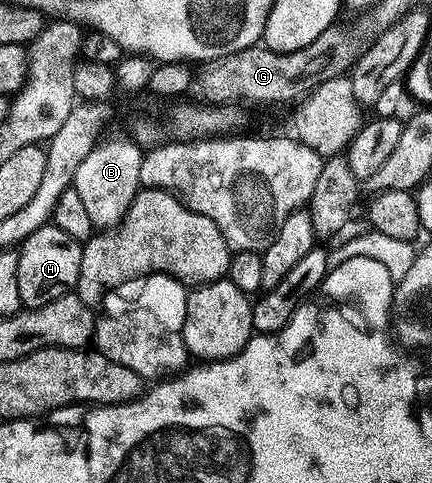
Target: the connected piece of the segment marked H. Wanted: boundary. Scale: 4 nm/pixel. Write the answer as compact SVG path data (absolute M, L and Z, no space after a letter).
M47 224L31 236L27 236L19 247L19 296L22 307L32 308L51 304L51 300L59 300L59 296L70 293L76 287L81 263L82 243L76 242L63 228Z

